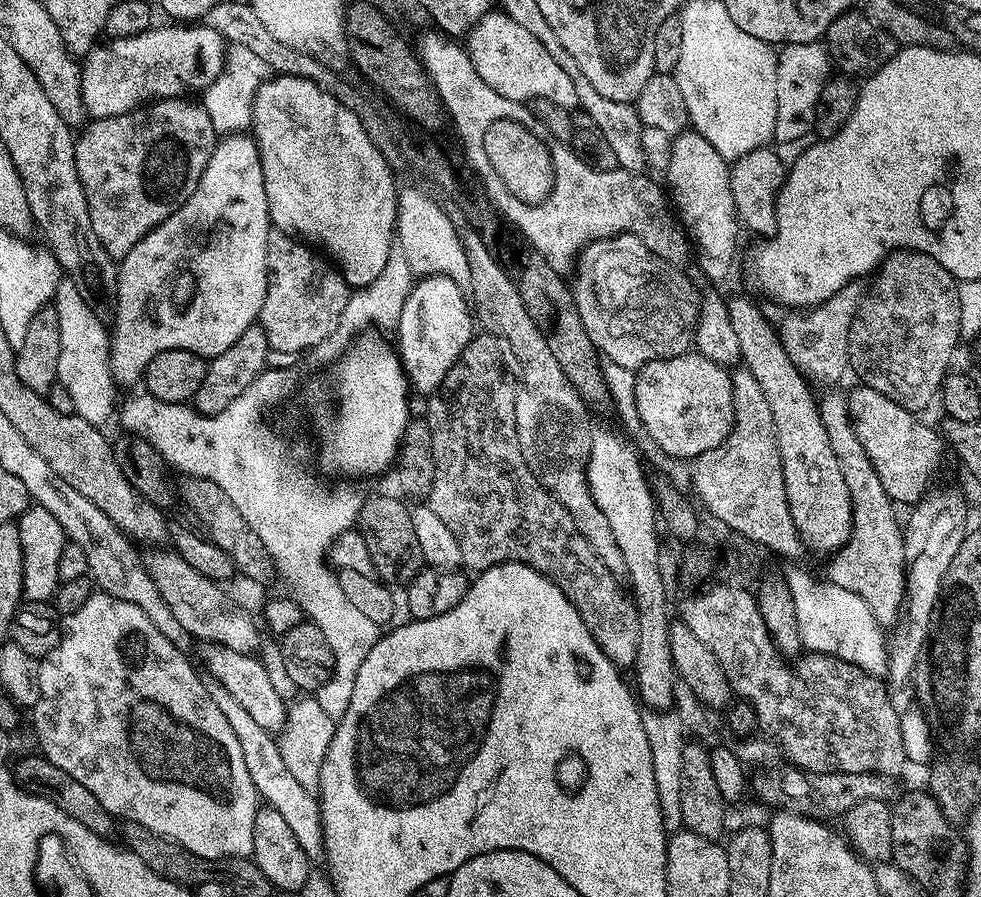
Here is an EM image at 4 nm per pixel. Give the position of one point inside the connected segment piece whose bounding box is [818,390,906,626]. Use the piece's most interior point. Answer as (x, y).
(871, 564)

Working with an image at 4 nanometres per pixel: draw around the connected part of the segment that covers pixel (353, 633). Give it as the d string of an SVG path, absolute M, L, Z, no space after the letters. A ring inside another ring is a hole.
M336 579L336 592L332 592L332 588L307 588L302 593L305 617L318 626L330 643L333 671L330 679L321 685L320 701L324 711L335 720L344 716L354 692L358 669L365 662L366 655L370 654L370 650L374 648L382 634L378 624L363 615L351 602L344 604L344 600L340 600L340 596L346 596L346 594L343 593L339 579Z

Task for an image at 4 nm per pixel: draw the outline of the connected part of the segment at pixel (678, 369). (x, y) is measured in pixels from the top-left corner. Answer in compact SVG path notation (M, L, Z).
M689 350L681 356L655 360L644 364L636 373L634 398L637 399L637 410L641 429L648 431L648 436L668 456L676 460L691 462L697 456L722 446L730 434L734 422L732 409L732 376L723 364L706 358L700 352Z

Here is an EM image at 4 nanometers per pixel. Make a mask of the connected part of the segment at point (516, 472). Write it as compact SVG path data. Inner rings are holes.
M485 331L473 335L440 389L427 397L426 419L434 446L434 486L426 504L446 522L450 534L458 538L463 567L473 568L476 574L496 564L540 564L540 569L544 568L544 532L564 532L564 528L574 525L566 506L540 485L530 466L526 466L526 458L522 458L514 418L518 384L504 369L504 356L506 360L506 348L499 336Z

